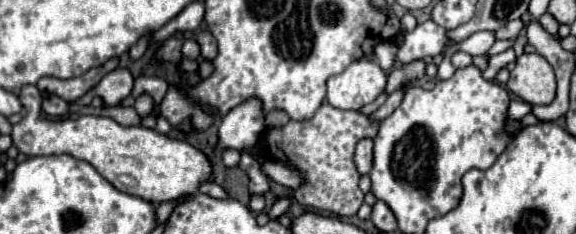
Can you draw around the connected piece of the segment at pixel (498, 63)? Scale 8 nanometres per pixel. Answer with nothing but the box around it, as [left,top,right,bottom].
[482,49,515,80]

